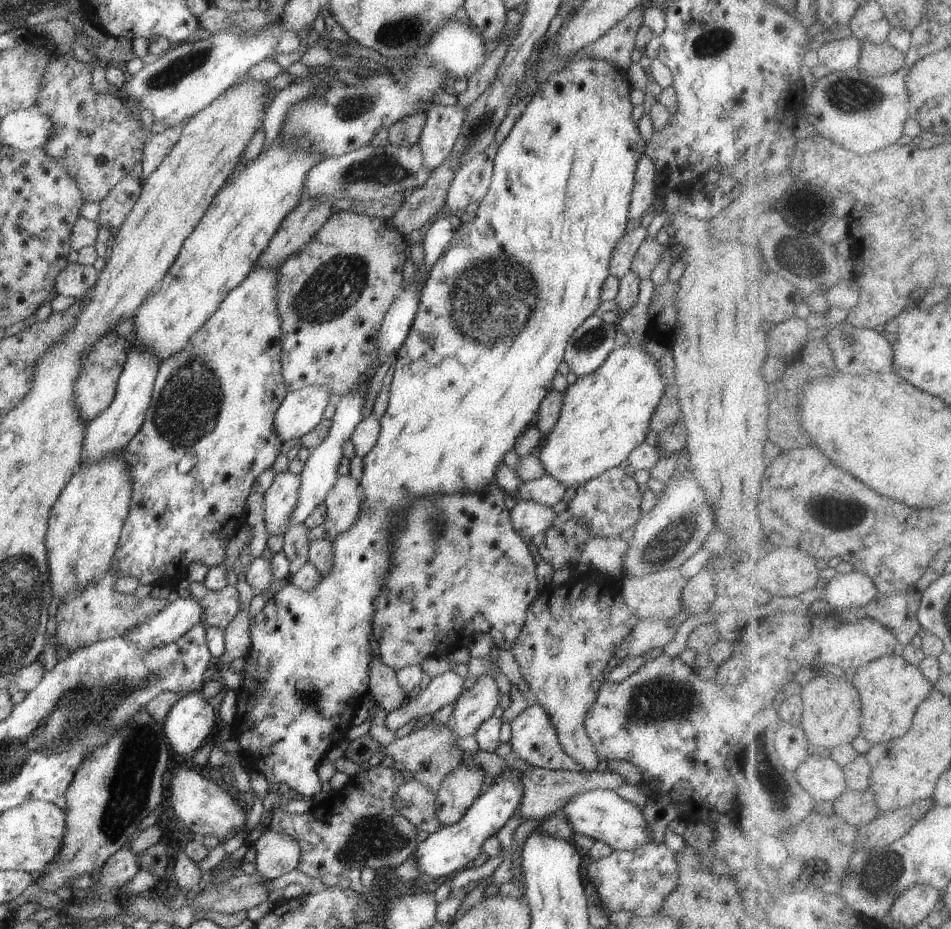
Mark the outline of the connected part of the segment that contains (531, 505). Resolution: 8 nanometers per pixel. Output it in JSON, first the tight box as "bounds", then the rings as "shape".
{"bounds":[509,500,556,538],"shape":[[[517,500],[516,506],[509,511],[512,528],[523,538],[533,538],[542,534],[556,518],[550,507],[532,501]]]}

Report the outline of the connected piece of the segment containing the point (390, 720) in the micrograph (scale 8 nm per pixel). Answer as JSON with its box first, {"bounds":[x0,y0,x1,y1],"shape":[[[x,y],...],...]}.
{"bounds":[385,670,464,730],"shape":[[[453,670],[445,671],[431,678],[430,683],[421,690],[416,698],[409,698],[404,708],[390,711],[385,718],[385,725],[391,730],[409,724],[411,720],[418,720],[425,714],[433,715],[446,704],[454,702],[462,693],[464,678]]]}

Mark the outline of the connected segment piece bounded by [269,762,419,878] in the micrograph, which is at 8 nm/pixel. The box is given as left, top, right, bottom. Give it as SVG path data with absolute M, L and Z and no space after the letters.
M387 762L381 763L379 765L370 767L369 770L361 772L356 777L350 778L350 780L342 787L339 791L335 791L329 798L325 799L321 804L315 804L308 812L302 814L289 814L283 811L280 807L274 808L272 810L271 825L269 826L274 832L288 835L290 838L293 838L297 845L300 847L301 853L299 856L298 864L296 865L296 870L302 872L309 876L314 876L314 878L321 878L324 874L330 872L330 874L336 874L340 877L346 876L347 873L353 868L372 868L374 872L377 873L377 876L386 877L389 873L394 872L402 862L412 855L416 850L417 844L419 841L416 839L418 836L418 829L413 822L410 822L407 818L404 818L395 807L395 794L398 790L398 787L404 783L404 778L399 770L394 769L388 765Z

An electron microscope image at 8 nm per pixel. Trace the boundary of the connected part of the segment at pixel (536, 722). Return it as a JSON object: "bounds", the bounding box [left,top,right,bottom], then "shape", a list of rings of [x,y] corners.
{"bounds":[509,703,584,771],"shape":[[[540,703],[528,705],[512,722],[512,737],[509,740],[511,750],[514,754],[531,767],[544,767],[545,769],[557,771],[584,771],[581,765],[572,760],[560,746],[557,739],[556,729],[553,727],[547,712]]]}

